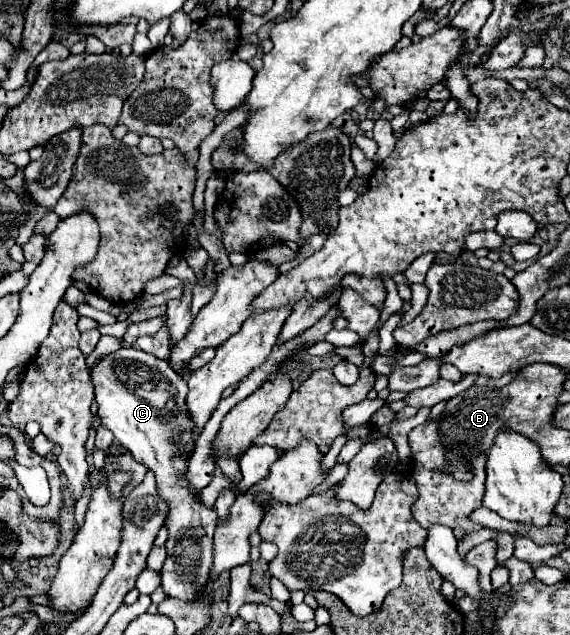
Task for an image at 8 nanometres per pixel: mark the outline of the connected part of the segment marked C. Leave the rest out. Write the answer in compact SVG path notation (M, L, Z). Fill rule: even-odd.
M128 347L106 355L90 371L98 417L108 427L116 441L120 441L132 457L156 475L160 497L168 503L168 515L164 527L168 529L166 561L160 571L164 593L182 601L196 599L200 589L208 581L212 567L212 535L216 527L216 511L200 501L198 491L190 489L188 483L188 459L180 459L184 449L172 443L172 431L188 427L186 409L186 379L172 371L168 361L156 359L140 349Z

